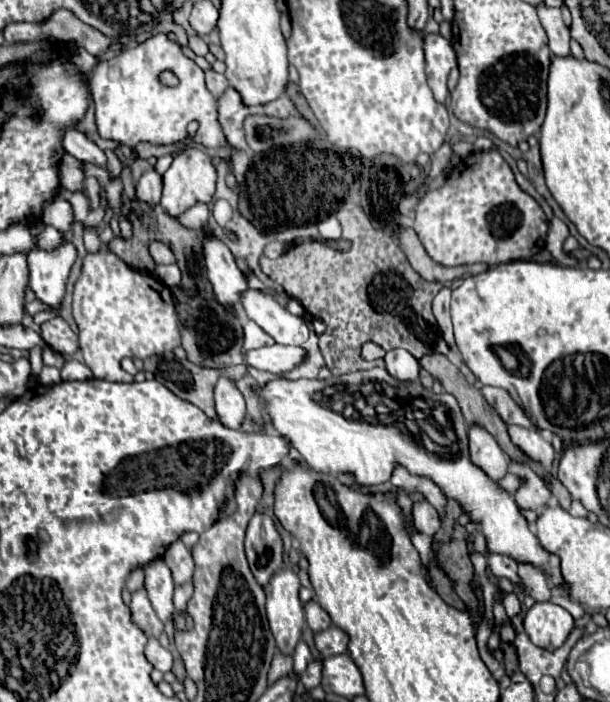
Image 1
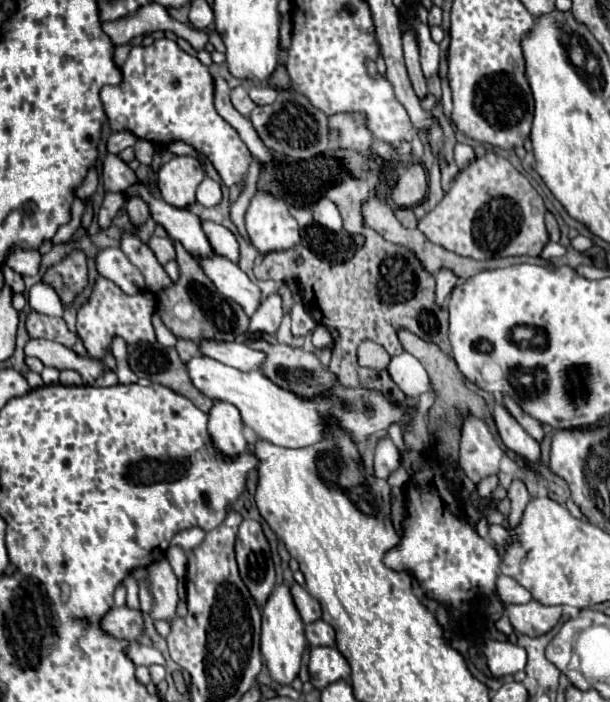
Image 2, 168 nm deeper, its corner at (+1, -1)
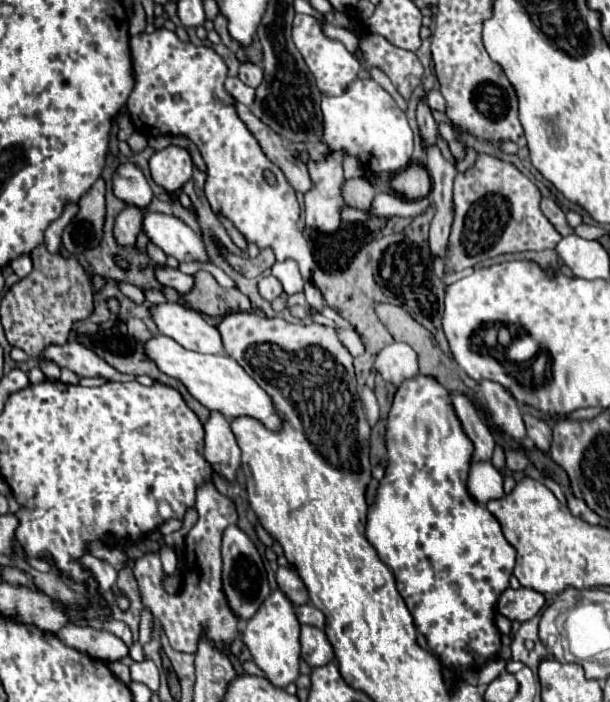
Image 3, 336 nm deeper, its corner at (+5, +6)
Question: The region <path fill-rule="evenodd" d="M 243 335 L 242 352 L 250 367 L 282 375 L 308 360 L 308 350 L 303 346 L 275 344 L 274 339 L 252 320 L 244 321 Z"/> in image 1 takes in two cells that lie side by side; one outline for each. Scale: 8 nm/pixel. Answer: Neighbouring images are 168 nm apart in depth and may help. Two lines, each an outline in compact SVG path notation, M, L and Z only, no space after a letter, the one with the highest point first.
M246 320L243 324L243 345L242 352L245 354L247 351L254 349L261 349L262 347L271 346L275 344L274 339L265 333L257 323L252 320Z
M271 344L243 355L248 366L274 375L289 373L308 360L308 350L303 346L281 344Z

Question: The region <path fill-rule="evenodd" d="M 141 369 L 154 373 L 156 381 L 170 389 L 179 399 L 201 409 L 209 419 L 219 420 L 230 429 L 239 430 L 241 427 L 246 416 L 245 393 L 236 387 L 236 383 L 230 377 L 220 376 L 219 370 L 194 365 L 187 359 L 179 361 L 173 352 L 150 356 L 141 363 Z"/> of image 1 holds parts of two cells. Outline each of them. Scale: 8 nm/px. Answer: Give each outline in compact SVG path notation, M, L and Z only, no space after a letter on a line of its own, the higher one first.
M173 352L150 356L149 359L141 363L141 369L154 373L156 381L159 381L164 387L170 389L179 399L188 401L188 403L192 403L192 405L201 409L209 419L218 420L218 414L216 414L215 408L214 386L220 376L219 370L194 365L194 363L191 363L187 359L179 361Z
M219 376L214 386L215 408L222 425L237 429L246 416L245 393L236 387L230 377Z

